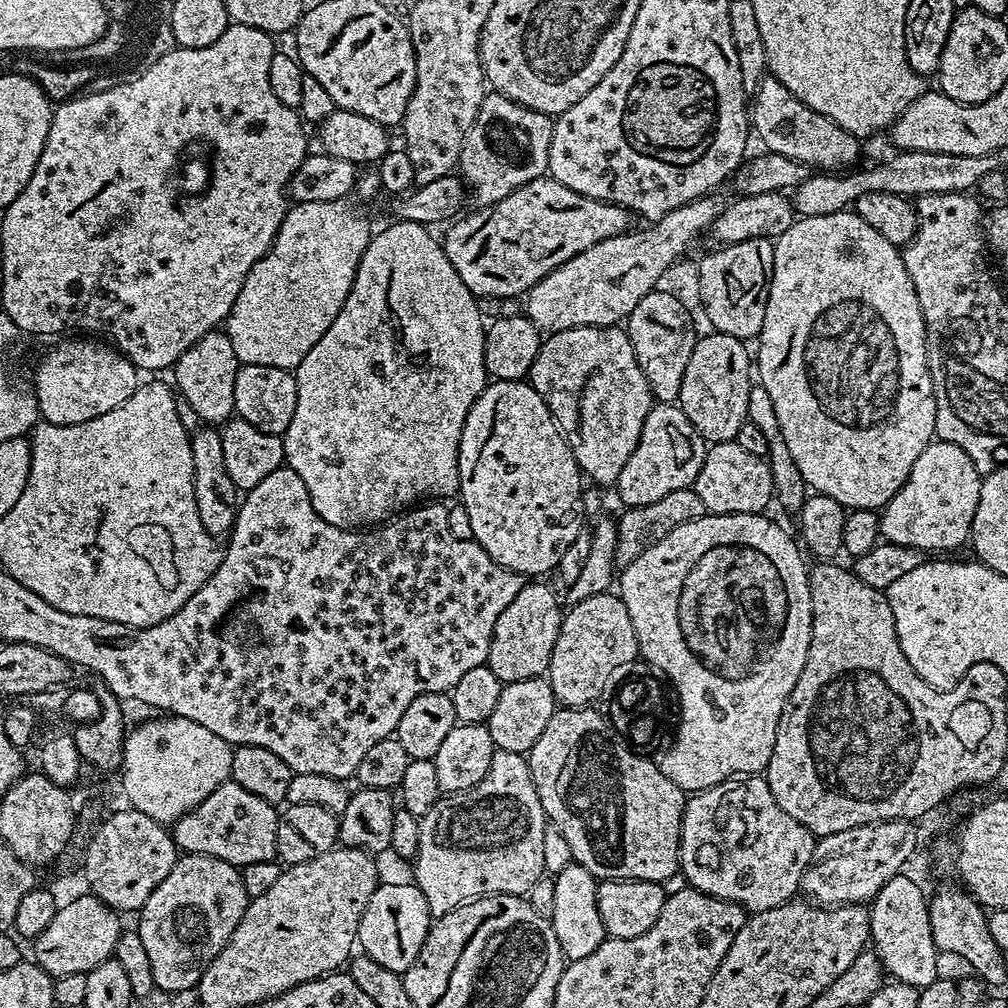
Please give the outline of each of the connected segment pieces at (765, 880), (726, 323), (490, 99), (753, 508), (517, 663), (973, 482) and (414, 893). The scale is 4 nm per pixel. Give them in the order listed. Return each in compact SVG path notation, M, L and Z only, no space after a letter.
M740 774L687 797L680 831L679 871L691 887L742 904L749 913L770 910L793 899L801 891L800 880L814 849L812 833L778 806L763 775Z
M759 236L737 244L726 244L715 249L705 259L699 261L701 266L701 288L703 294L702 308L708 313L708 321L717 332L725 332L741 338L759 337L762 322L766 318L766 302L770 298L772 271L774 270L774 244L769 237Z
M492 90L485 95L478 118L474 118L474 126L470 126L464 139L458 165L473 205L502 202L526 182L539 180L547 173L553 123L553 117L527 108L501 92Z
M739 442L712 444L704 453L702 470L698 474L694 490L702 498L709 513L757 514L765 511L768 503L773 503L776 487L772 477L772 466L763 456L755 456L750 450L742 450Z
M540 580L525 583L495 623L486 663L502 684L547 673L563 617L555 592L542 583Z
M937 439L918 454L914 470L910 470L908 480L900 487L898 494L889 504L885 504L880 516L880 532L890 544L906 544L911 548L921 548L928 554L940 554L946 548L956 548L959 544L967 545L972 535L974 510L978 506L982 473L966 454L966 450L945 440Z
M380 882L374 894L370 894L370 902L366 902L366 910L360 919L358 944L365 955L374 958L380 966L386 966L386 970L403 974L408 971L414 958L418 958L433 923L434 917L428 909L426 894L422 894L417 884Z

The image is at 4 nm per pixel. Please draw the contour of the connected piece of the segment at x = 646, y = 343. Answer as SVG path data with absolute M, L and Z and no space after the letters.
M652 291L634 306L626 321L626 331L632 340L638 364L652 386L652 395L661 404L679 401L682 374L698 339L690 308L674 294Z

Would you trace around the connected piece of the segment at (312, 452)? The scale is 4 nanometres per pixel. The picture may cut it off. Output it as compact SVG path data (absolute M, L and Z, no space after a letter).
M404 220L404 228L396 228L393 223L389 223L392 232L388 232L388 236L381 236L378 231L373 235L362 254L362 262L356 271L354 286L338 318L330 322L330 330L326 330L326 334L322 334L322 338L314 342L310 354L306 354L306 358L302 358L302 362L294 370L296 405L294 418L290 418L290 426L282 437L284 458L287 467L292 468L294 474L302 478L302 482L306 482L308 497L314 510L318 510L318 518L330 522L330 526L364 530L369 526L379 525L389 514L407 509L425 498L455 497L460 486L460 439L464 423L474 402L484 393L490 380L484 365L486 320L483 320L485 317L482 315L481 305L466 286L466 282L458 278L458 270L454 270L450 258L446 258L444 252L436 252L436 247L441 244L441 241L436 236L428 240L432 232L424 236L428 228L420 232L424 225L412 228L414 223L414 221Z

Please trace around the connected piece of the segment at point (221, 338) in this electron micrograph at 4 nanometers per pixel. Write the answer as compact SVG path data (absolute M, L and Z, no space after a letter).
M224 330L205 333L200 340L194 342L178 357L174 365L177 384L175 387L178 389L183 403L185 405L188 403L192 407L193 414L200 419L200 422L205 422L210 426L220 426L233 419L236 410L234 378L240 365L240 361L234 354L234 346L230 346L230 338L227 331Z

